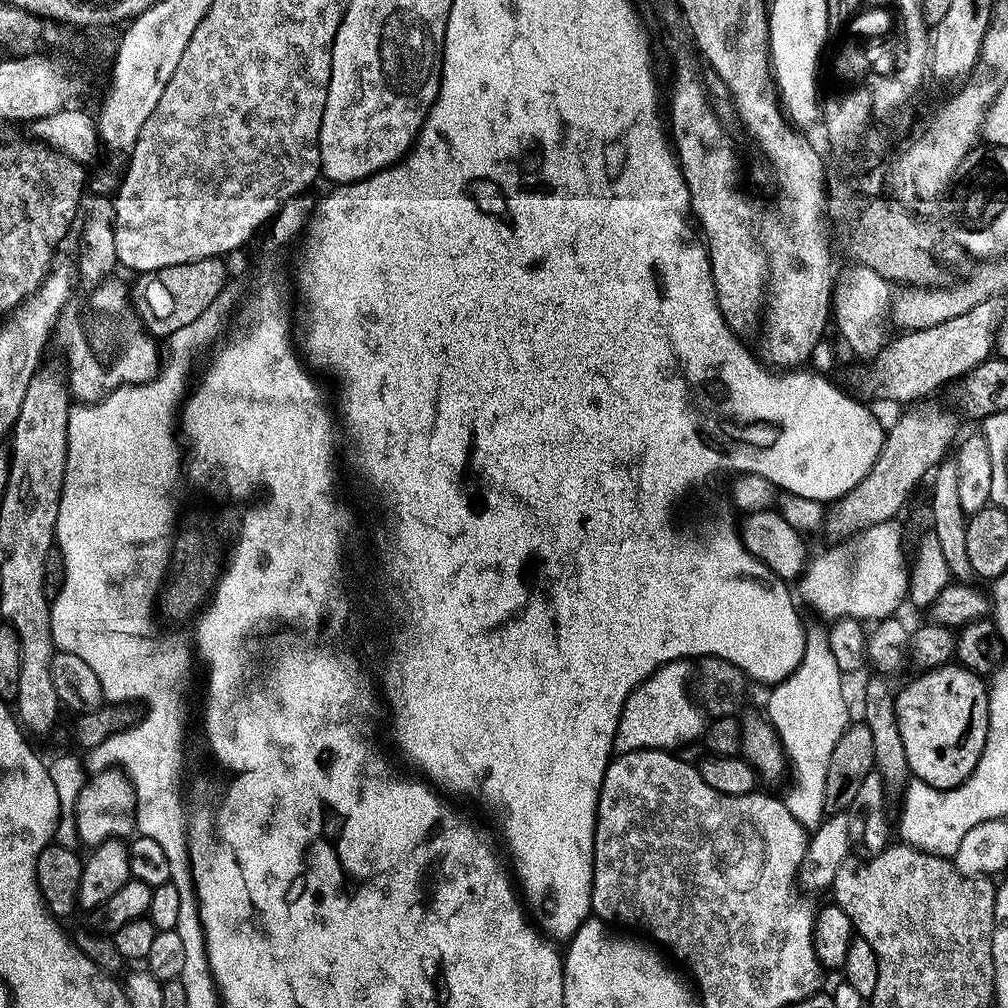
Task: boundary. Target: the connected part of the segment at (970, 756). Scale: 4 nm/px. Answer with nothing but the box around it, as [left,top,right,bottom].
[895,662,989,788]

